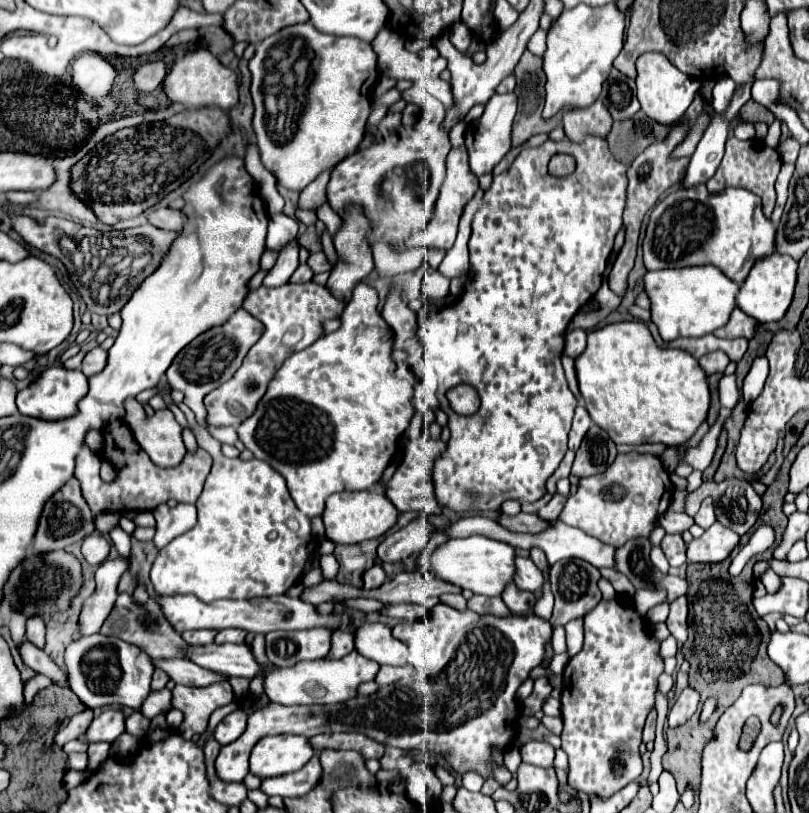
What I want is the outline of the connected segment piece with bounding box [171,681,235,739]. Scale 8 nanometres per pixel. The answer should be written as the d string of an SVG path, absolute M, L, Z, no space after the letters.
M227 681L213 683L207 687L175 685L171 705L183 711L185 715L179 733L185 739L191 739L193 735L201 735L207 729L211 713L223 705L229 705L233 699L235 699L233 687Z

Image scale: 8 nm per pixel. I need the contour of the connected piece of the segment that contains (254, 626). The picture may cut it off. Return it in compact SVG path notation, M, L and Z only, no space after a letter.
M161 595L159 597L159 605L163 615L167 617L167 621L173 625L173 629L177 633L183 633L187 629L229 629L229 627L237 627L237 629L245 629L249 633L269 633L269 631L289 631L289 629L313 629L315 625L327 625L329 629L337 629L341 627L347 617L343 615L319 615L315 611L315 607L311 603L305 603L301 599L293 599L289 595L281 595L281 597L255 597L249 601L229 601L229 599L221 599L221 601L213 601L213 603L203 603L193 595Z

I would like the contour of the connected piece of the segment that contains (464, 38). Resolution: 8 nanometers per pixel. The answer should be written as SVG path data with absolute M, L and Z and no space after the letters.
M457 23L453 25L453 29L451 29L451 33L449 33L449 39L451 39L451 43L453 43L459 51L466 52L470 46L472 37L464 23Z

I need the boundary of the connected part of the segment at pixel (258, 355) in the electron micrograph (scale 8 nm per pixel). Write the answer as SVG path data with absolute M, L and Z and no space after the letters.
M307 281L307 283L285 283L281 287L261 285L259 289L247 295L243 309L263 323L265 333L249 349L247 357L243 359L243 365L235 371L235 375L227 383L205 395L203 405L207 409L207 419L205 419L207 427L227 427L227 425L237 427L247 417L251 417L257 409L257 403L267 391L269 381L283 365L283 361L291 353L301 351L311 343L315 343L319 337L323 337L323 321L339 319L345 309L345 303L341 299L335 299L327 287Z

